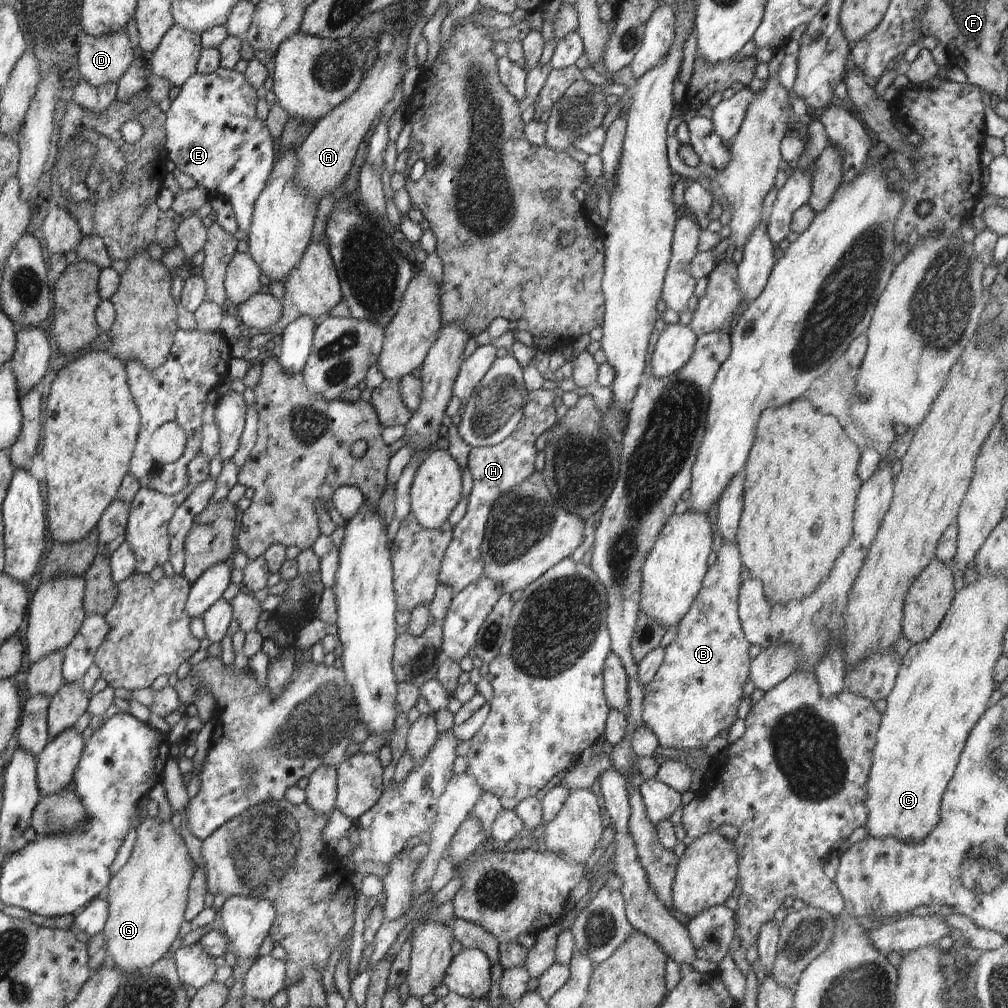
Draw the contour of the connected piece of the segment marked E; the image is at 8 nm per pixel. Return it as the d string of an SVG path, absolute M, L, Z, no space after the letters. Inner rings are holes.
M218 67L212 74L194 73L181 86L180 93L165 112L165 149L175 168L196 181L211 197L224 196L232 205L239 230L248 232L256 199L268 180L274 159L273 136L267 122L256 115L256 89L245 79L244 74Z

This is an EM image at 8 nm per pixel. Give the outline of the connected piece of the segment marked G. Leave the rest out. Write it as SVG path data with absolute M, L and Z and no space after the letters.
M146 817L137 826L137 836L131 856L124 866L110 879L106 900L109 902L109 919L105 930L108 962L125 973L149 967L169 952L184 922L187 907L189 882L193 866L178 829L172 821L160 817Z

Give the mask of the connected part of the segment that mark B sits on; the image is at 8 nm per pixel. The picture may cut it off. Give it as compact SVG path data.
M717 541L716 544L716 553L717 559L704 575L704 580L702 581L702 588L696 596L696 600L692 603L690 610L686 613L686 616L682 618L679 622L680 626L678 626L678 634L675 636L674 641L665 648L665 657L664 662L659 666L659 669L656 671L654 678L646 684L645 687L645 697L643 698L643 711L641 714L644 726L652 729L652 732L657 736L659 740L660 746L663 746L666 749L666 752L670 748L674 748L676 750L692 750L692 748L705 748L708 742L712 740L715 736L718 736L720 732L724 732L724 730L728 730L736 719L738 719L737 710L742 697L742 688L744 684L749 681L749 668L751 658L748 655L748 648L750 648L750 643L744 634L744 631L741 627L741 622L737 613L738 608L738 599L739 599L739 590L741 584L743 583L740 574L742 574L742 559L741 554L737 545L737 542L734 541Z

